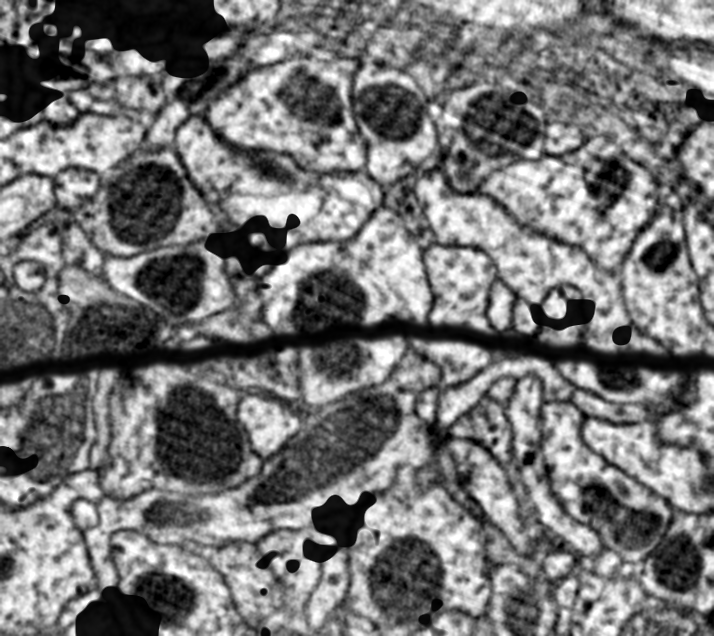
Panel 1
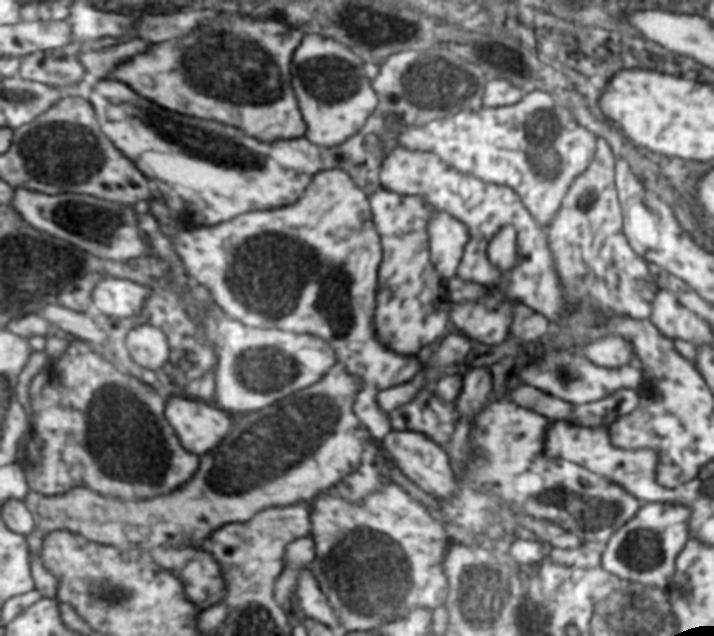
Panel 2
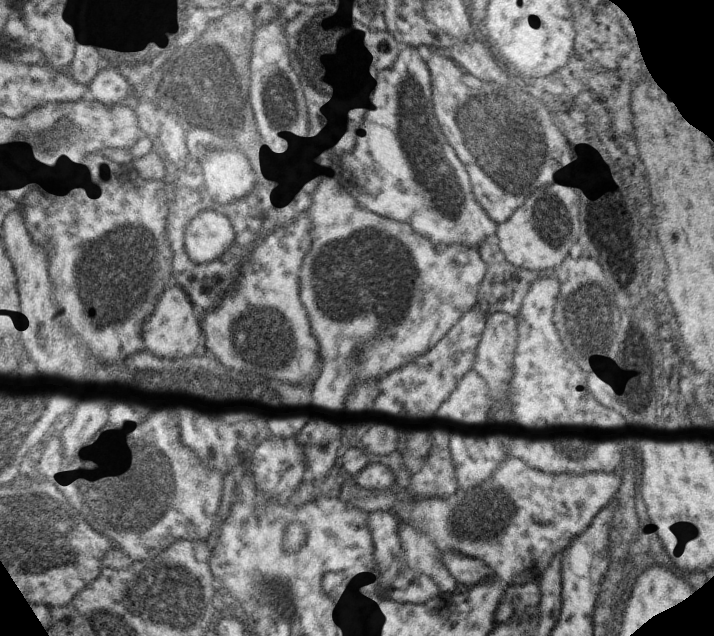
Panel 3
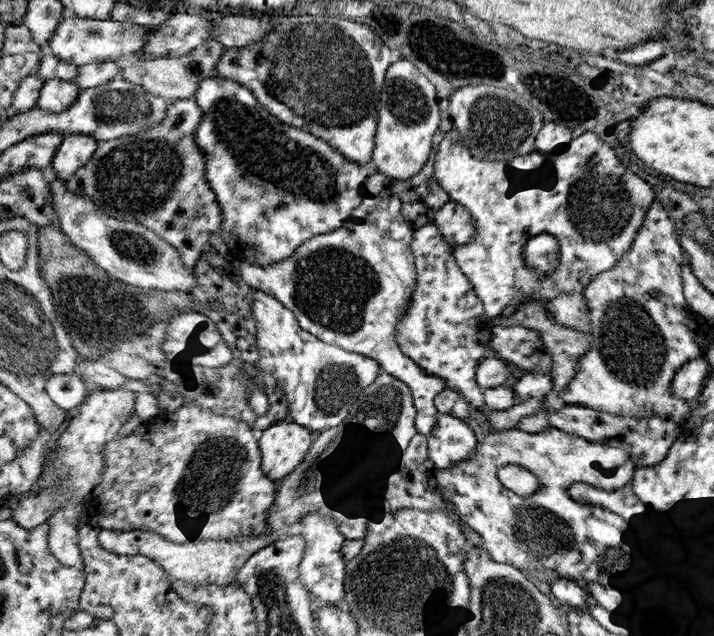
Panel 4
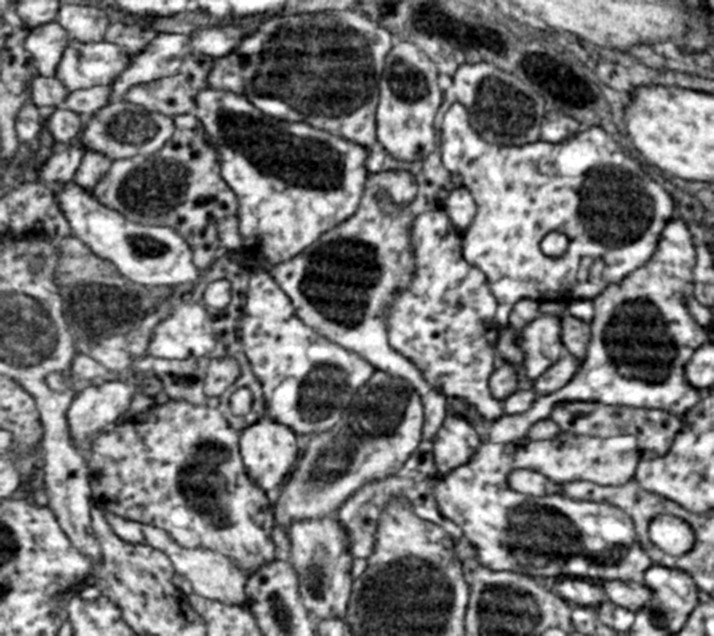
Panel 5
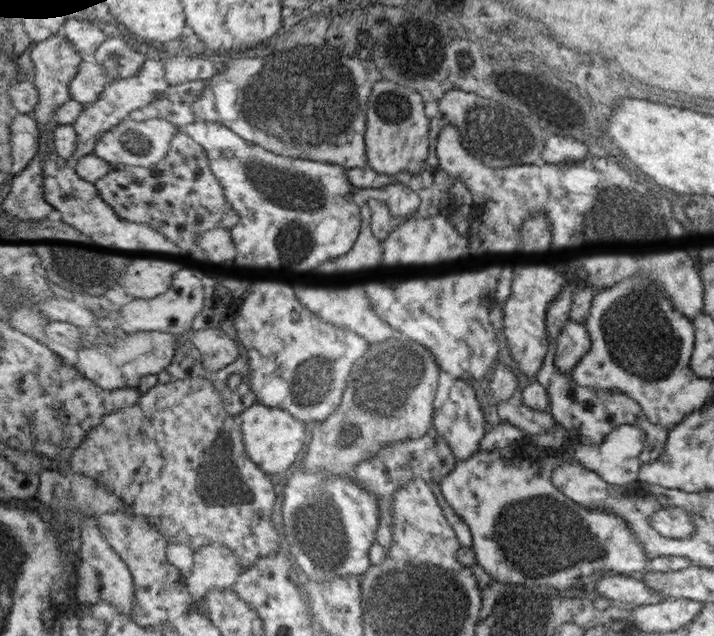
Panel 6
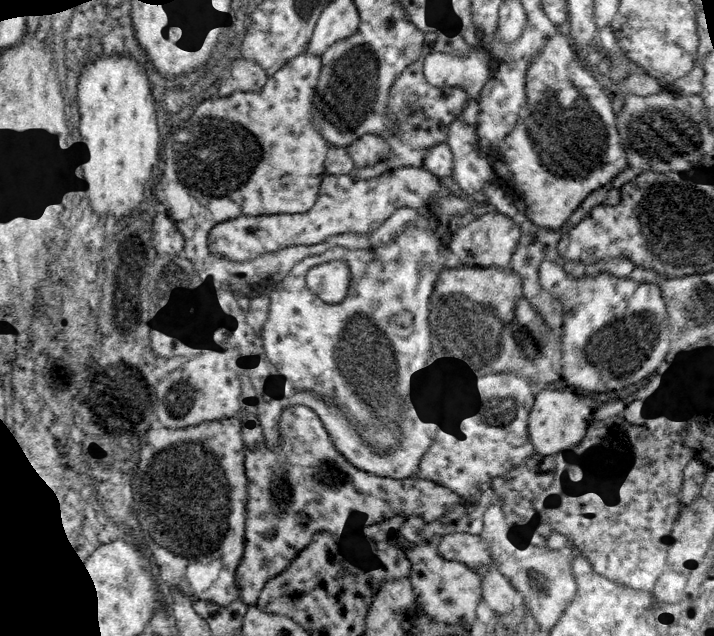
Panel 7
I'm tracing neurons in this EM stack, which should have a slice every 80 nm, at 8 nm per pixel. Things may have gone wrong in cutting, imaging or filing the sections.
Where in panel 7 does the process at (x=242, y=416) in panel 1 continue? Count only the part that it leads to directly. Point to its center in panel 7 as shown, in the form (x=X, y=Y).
(x=557, y=423)

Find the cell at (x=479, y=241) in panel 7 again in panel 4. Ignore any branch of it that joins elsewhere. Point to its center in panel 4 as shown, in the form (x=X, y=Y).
(x=451, y=441)

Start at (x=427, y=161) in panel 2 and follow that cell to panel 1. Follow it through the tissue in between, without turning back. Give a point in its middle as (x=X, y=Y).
(x=713, y=414)

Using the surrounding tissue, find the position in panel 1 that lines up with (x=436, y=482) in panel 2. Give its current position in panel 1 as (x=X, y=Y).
(x=487, y=488)

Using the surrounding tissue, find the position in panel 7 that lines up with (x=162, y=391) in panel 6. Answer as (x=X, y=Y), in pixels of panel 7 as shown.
(x=557, y=537)

